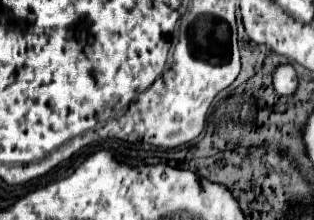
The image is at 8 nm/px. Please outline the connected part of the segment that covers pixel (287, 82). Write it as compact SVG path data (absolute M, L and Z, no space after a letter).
M280 65L274 71L274 89L282 97L290 97L290 95L296 93L296 89L298 89L298 77L296 77L292 65Z

